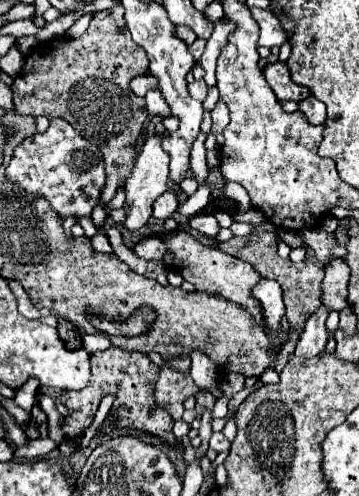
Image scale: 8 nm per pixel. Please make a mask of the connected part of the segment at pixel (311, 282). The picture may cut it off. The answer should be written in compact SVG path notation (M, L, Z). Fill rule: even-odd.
M255 230L253 234L248 235L243 240L230 240L224 242L222 248L224 252L246 260L248 264L252 264L264 278L274 278L280 280L280 286L284 288L284 304L286 304L286 316L290 326L294 326L298 332L302 332L304 328L304 320L308 320L308 316L316 310L316 304L320 302L320 284L324 280L324 268L312 262L300 262L294 264L290 260L284 260L278 256L278 236L274 232L258 232Z

